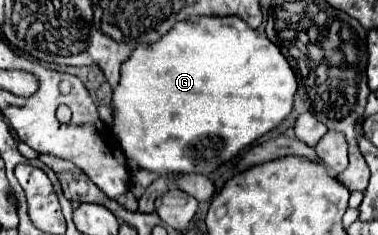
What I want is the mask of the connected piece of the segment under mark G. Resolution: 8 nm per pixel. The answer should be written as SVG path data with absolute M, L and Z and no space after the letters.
M208 16L186 18L184 22L176 22L176 26L172 26L172 30L168 34L164 34L164 38L160 38L160 42L152 42L152 46L140 46L140 50L134 50L130 54L130 58L124 62L124 66L120 68L120 82L112 88L112 102L110 102L112 134L118 140L120 148L124 150L126 158L132 160L136 164L136 168L140 168L140 170L150 170L150 172L156 172L166 178L174 178L180 174L210 176L216 168L220 168L222 164L236 158L242 148L256 142L260 136L270 132L274 126L278 126L290 114L296 88L298 88L296 78L292 74L292 68L288 66L288 60L282 56L282 52L268 38L258 36L256 30L252 30L242 18L232 18L232 16L228 16L228 18L208 18Z

